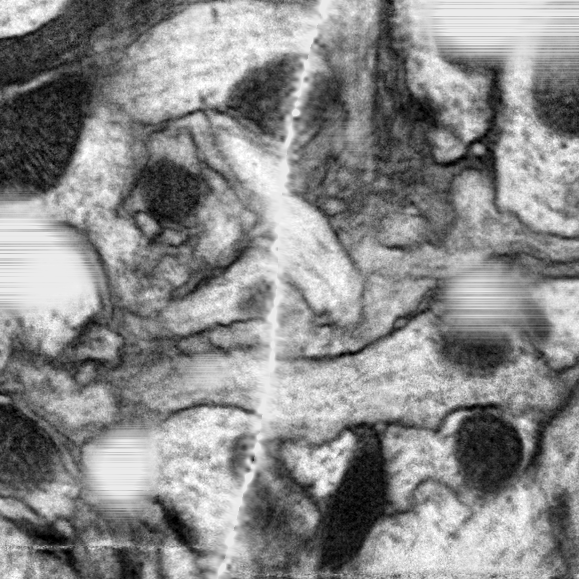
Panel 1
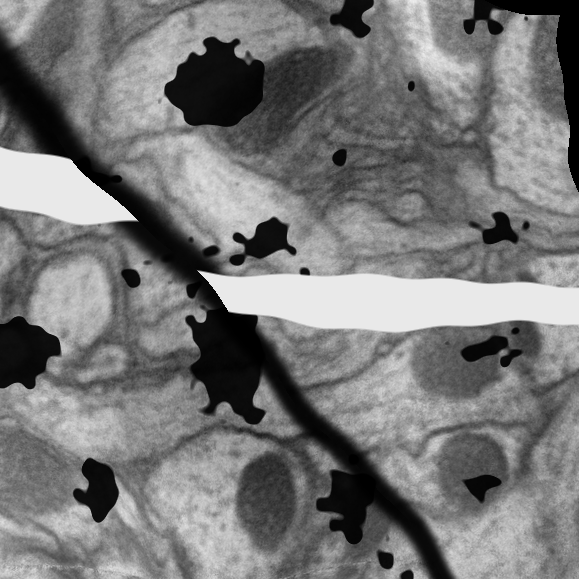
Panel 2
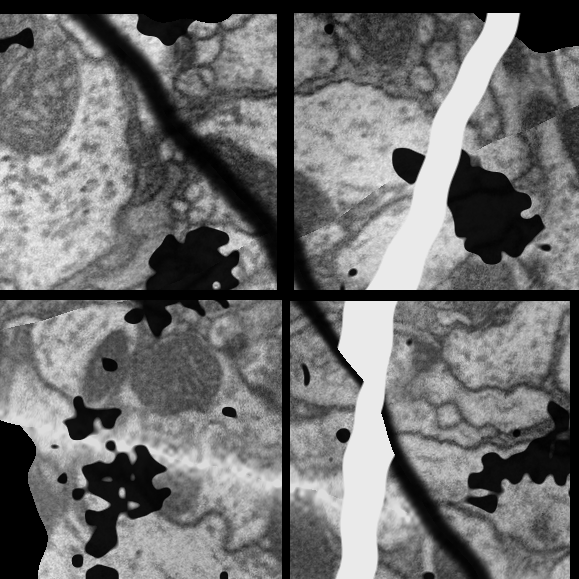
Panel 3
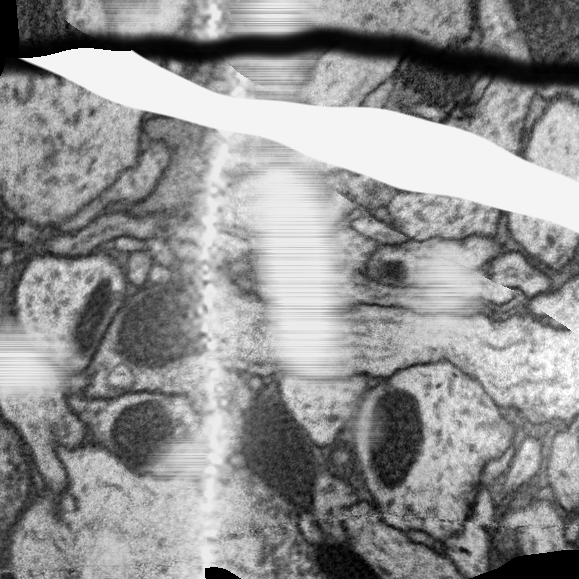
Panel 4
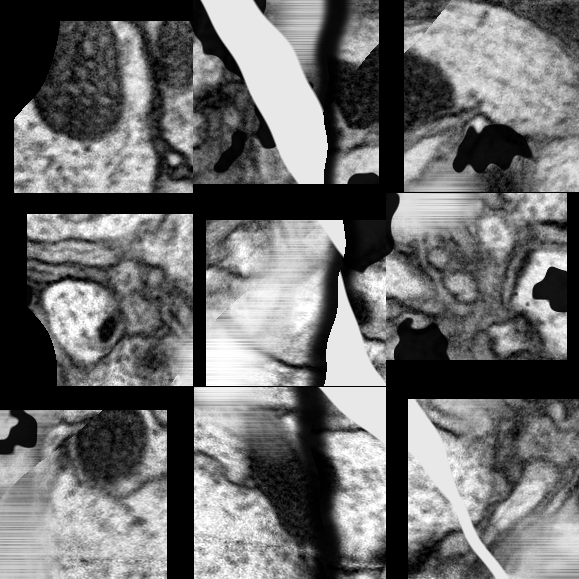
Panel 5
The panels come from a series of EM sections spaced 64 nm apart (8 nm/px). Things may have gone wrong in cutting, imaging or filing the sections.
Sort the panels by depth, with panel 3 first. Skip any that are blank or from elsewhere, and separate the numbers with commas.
3, 4, 2, 1, 5

